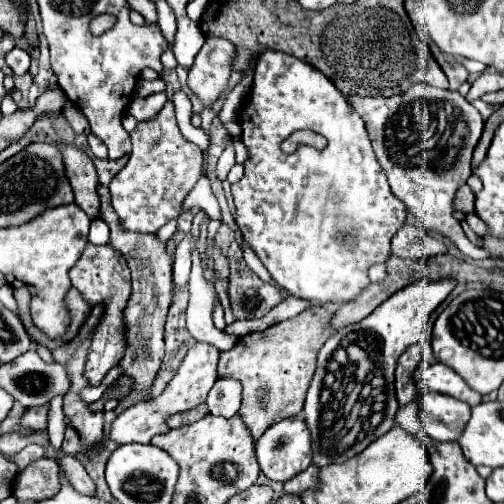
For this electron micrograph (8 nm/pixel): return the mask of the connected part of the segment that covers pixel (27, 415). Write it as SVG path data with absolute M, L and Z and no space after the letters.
M48 403L40 405L40 407L28 407L24 411L24 415L20 417L22 429L38 431L38 429L46 429L46 425L48 425Z

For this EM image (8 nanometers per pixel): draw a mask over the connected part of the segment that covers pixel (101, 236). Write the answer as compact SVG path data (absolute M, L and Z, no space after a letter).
M92 219L88 241L94 245L104 245L104 243L108 243L108 239L110 239L108 223L104 223L104 219Z

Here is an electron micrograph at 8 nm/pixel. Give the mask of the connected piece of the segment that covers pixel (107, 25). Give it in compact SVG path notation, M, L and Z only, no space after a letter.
M100 14L90 22L90 30L94 35L100 35L110 29L115 23L115 17L109 14Z

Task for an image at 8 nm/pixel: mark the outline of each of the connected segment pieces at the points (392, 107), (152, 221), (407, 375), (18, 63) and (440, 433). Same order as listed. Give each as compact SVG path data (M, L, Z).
M424 83L388 99L352 97L348 101L366 123L374 153L388 175L392 193L406 203L408 211L414 213L426 229L436 229L450 237L464 255L472 259L490 259L488 249L472 245L464 235L460 221L454 217L454 197L472 175L472 151L478 145L484 127L478 109L458 91Z
M170 101L154 119L138 123L130 137L130 159L126 167L108 185L112 195L112 207L120 219L122 229L138 233L156 233L162 225L180 217L186 195L194 189L202 175L202 149L190 143L180 133L174 115L174 105Z
M414 343L408 347L396 365L396 397L400 405L406 405L414 399L416 393L416 381L414 381L414 371L418 363L422 361L422 347L420 343Z
M14 47L10 53L6 53L6 63L12 67L12 71L16 75L22 75L30 67L30 55L28 55L28 51L24 51L20 47Z
M428 391L420 403L420 421L434 441L458 441L470 419L470 405Z

